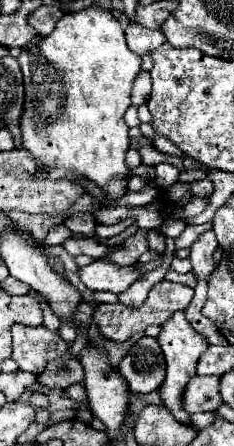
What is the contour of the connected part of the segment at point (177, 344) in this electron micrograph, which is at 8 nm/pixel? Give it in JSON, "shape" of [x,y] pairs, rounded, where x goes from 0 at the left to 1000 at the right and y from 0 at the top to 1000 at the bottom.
{"shape":[[[752,700],[718,722],[692,726],[692,744],[675,753],[675,767],[684,767],[684,780],[709,798],[709,848],[684,865],[684,892],[701,901],[701,910],[744,928],[744,937],[795,955],[821,955],[821,937],[812,928],[786,919],[778,910],[778,897],[786,897],[786,865],[803,865],[812,848],[838,843],[838,816],[846,816],[846,803],[855,794],[889,780],[889,767],[880,758],[863,758],[863,749],[846,749],[812,722],[786,713],[786,700]]]}

